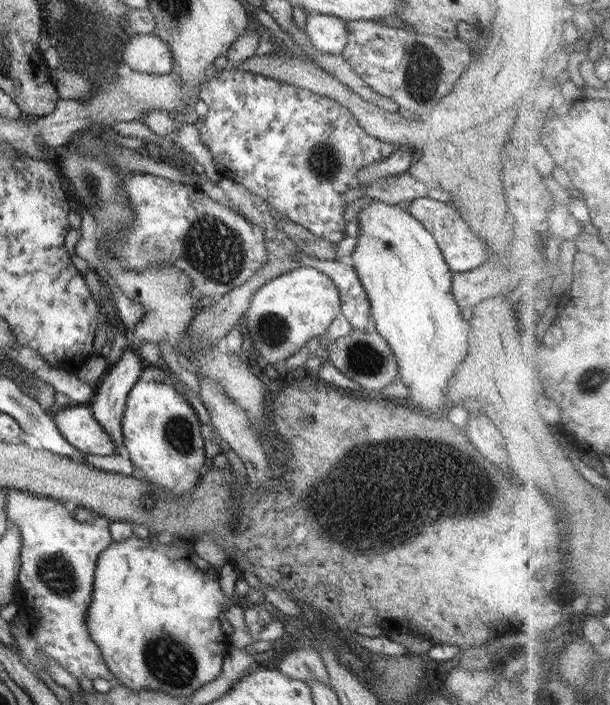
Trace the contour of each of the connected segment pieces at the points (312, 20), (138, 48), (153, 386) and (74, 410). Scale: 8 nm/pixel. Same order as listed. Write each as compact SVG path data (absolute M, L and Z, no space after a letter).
M308 14L304 22L308 40L320 52L340 55L348 43L348 21L329 14Z
M154 33L130 35L122 56L125 69L152 75L165 75L174 70L174 53L170 45Z
M138 381L128 396L121 420L123 444L142 480L174 495L184 495L200 481L200 468L208 463L201 422L181 390L156 381Z
M70 404L56 409L52 418L70 446L78 449L82 454L114 455L116 443L104 431L104 427L98 423L88 407Z

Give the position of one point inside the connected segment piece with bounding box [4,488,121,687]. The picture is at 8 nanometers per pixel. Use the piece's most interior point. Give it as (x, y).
(58, 554)

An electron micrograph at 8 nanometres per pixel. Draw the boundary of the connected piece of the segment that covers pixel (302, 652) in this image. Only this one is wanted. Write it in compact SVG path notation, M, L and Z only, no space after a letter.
M308 644L299 649L290 649L290 653L284 656L284 660L274 667L288 678L302 681L318 679L332 688L319 652Z

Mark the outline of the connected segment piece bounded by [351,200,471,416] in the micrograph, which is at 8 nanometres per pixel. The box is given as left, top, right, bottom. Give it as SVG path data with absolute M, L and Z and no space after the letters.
M374 200L369 202L369 205L358 213L358 227L360 227L360 230L358 230L356 238L356 248L352 250L351 255L354 261L353 270L358 275L366 291L370 304L370 312L372 318L374 318L374 322L376 322L376 331L390 344L390 348L392 348L392 352L394 352L394 356L396 356L396 360L398 360L398 372L400 372L398 378L401 378L402 382L410 388L410 395L405 402L410 408L414 408L414 410L418 410L420 413L445 416L448 410L453 406L453 403L446 398L446 388L448 388L450 378L458 372L458 366L460 366L464 358L468 356L468 348L470 348L468 338L470 338L471 330L470 323L467 319L462 317L460 313L462 309L460 309L458 301L456 301L454 295L452 295L452 270L450 270L448 264L446 264L434 235L426 230L423 224L420 224L408 211L404 210L404 208L400 208L398 205L386 204L386 202Z

